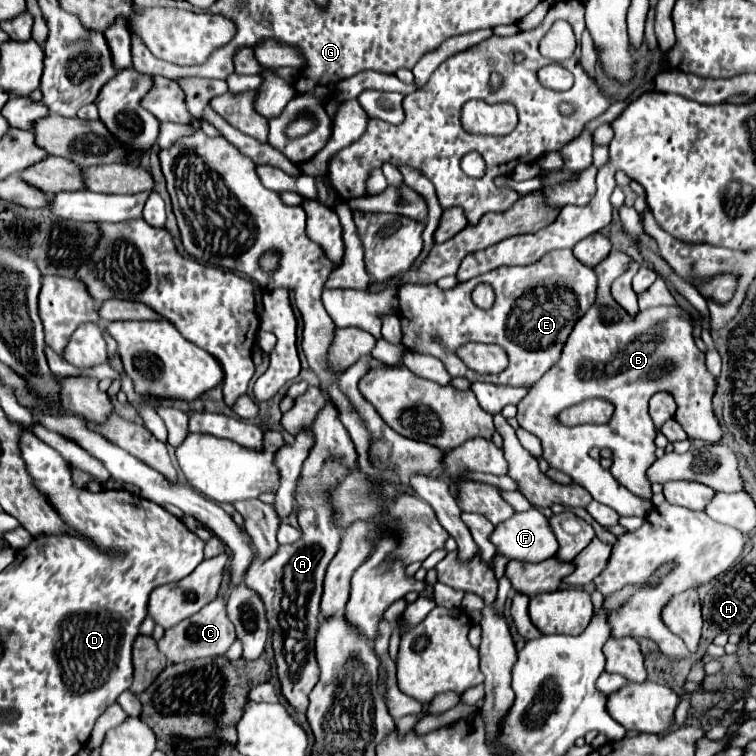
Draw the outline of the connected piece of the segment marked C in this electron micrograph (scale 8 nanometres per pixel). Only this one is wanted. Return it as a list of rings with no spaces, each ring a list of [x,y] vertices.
[[[216,598],[210,604],[206,604],[198,614],[168,628],[164,636],[158,640],[158,650],[166,656],[170,664],[178,664],[206,656],[220,656],[230,648],[234,640],[236,640],[236,632],[234,632],[234,624],[226,616],[226,604],[222,598]]]

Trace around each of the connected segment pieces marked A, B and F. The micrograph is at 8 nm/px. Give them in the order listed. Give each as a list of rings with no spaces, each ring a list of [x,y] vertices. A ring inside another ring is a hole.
[[[326,402],[326,406],[318,410],[312,430],[316,436],[316,444],[303,463],[298,488],[294,492],[294,498],[298,502],[298,524],[302,530],[302,538],[294,544],[280,546],[280,550],[266,562],[256,558],[248,568],[244,580],[246,586],[254,590],[266,606],[266,618],[272,628],[272,648],[280,692],[298,714],[306,712],[308,694],[318,682],[320,672],[314,652],[316,626],[320,624],[318,608],[328,562],[332,562],[332,558],[336,556],[342,538],[342,530],[332,522],[328,490],[336,486],[336,482],[340,482],[344,474],[348,474],[344,466],[354,466],[356,462],[356,448],[352,446],[352,438],[348,438],[348,430],[340,426],[340,414],[336,414],[336,406],[332,406],[332,402]],[[334,456],[340,456],[342,464],[332,462]]]
[[[610,252],[594,270],[598,274],[598,296],[592,310],[576,322],[564,344],[560,362],[556,362],[556,366],[532,386],[524,402],[518,404],[516,420],[524,430],[542,440],[544,460],[550,468],[568,474],[576,484],[584,486],[594,500],[614,508],[620,516],[644,518],[652,508],[652,504],[648,504],[652,502],[652,488],[646,470],[656,460],[654,440],[657,434],[648,416],[648,400],[660,390],[670,392],[677,404],[674,419],[686,430],[688,438],[718,442],[724,432],[712,406],[716,380],[706,370],[706,358],[694,344],[692,316],[688,312],[678,306],[660,306],[630,318],[612,298],[610,286],[626,270],[624,252]],[[586,398],[608,398],[616,406],[612,420],[604,426],[564,426],[558,420],[560,412]],[[590,448],[610,448],[612,470],[604,470],[592,460]]]
[[[534,508],[500,522],[490,534],[490,542],[496,546],[498,554],[520,562],[540,562],[554,556],[558,550],[548,518]]]

